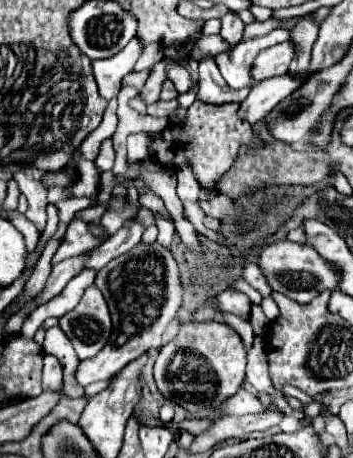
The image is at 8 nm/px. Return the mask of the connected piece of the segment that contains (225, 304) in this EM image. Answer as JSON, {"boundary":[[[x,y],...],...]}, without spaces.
{"boundary":[[[225,289],[221,293],[217,293],[217,303],[221,309],[233,313],[233,315],[249,315],[251,311],[251,299],[245,295],[245,293],[237,293],[237,291],[231,291],[231,289]]]}

